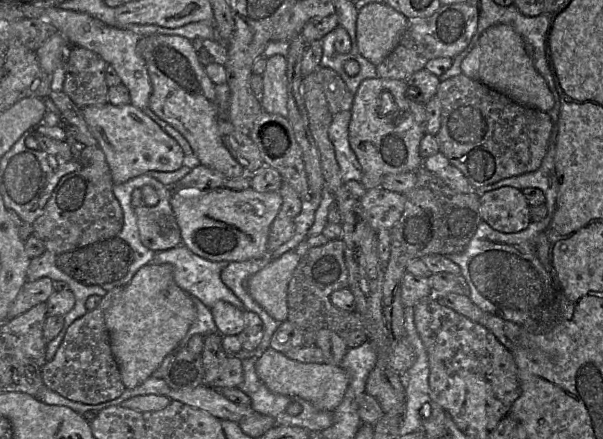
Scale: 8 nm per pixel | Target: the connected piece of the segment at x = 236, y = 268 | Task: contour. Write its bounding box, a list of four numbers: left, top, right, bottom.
[221,253,280,349]

